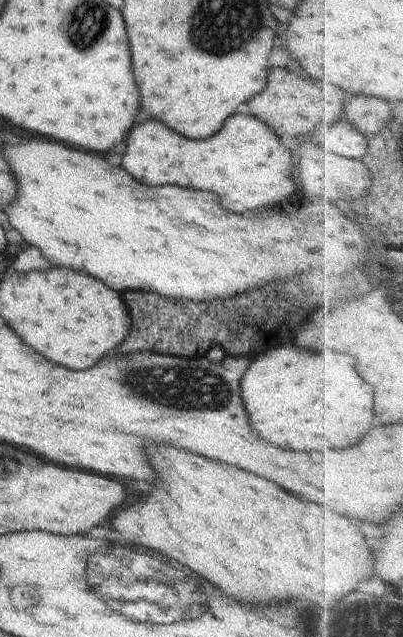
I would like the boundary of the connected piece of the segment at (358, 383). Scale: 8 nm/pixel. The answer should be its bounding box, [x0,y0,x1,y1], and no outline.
[241,345,377,449]

